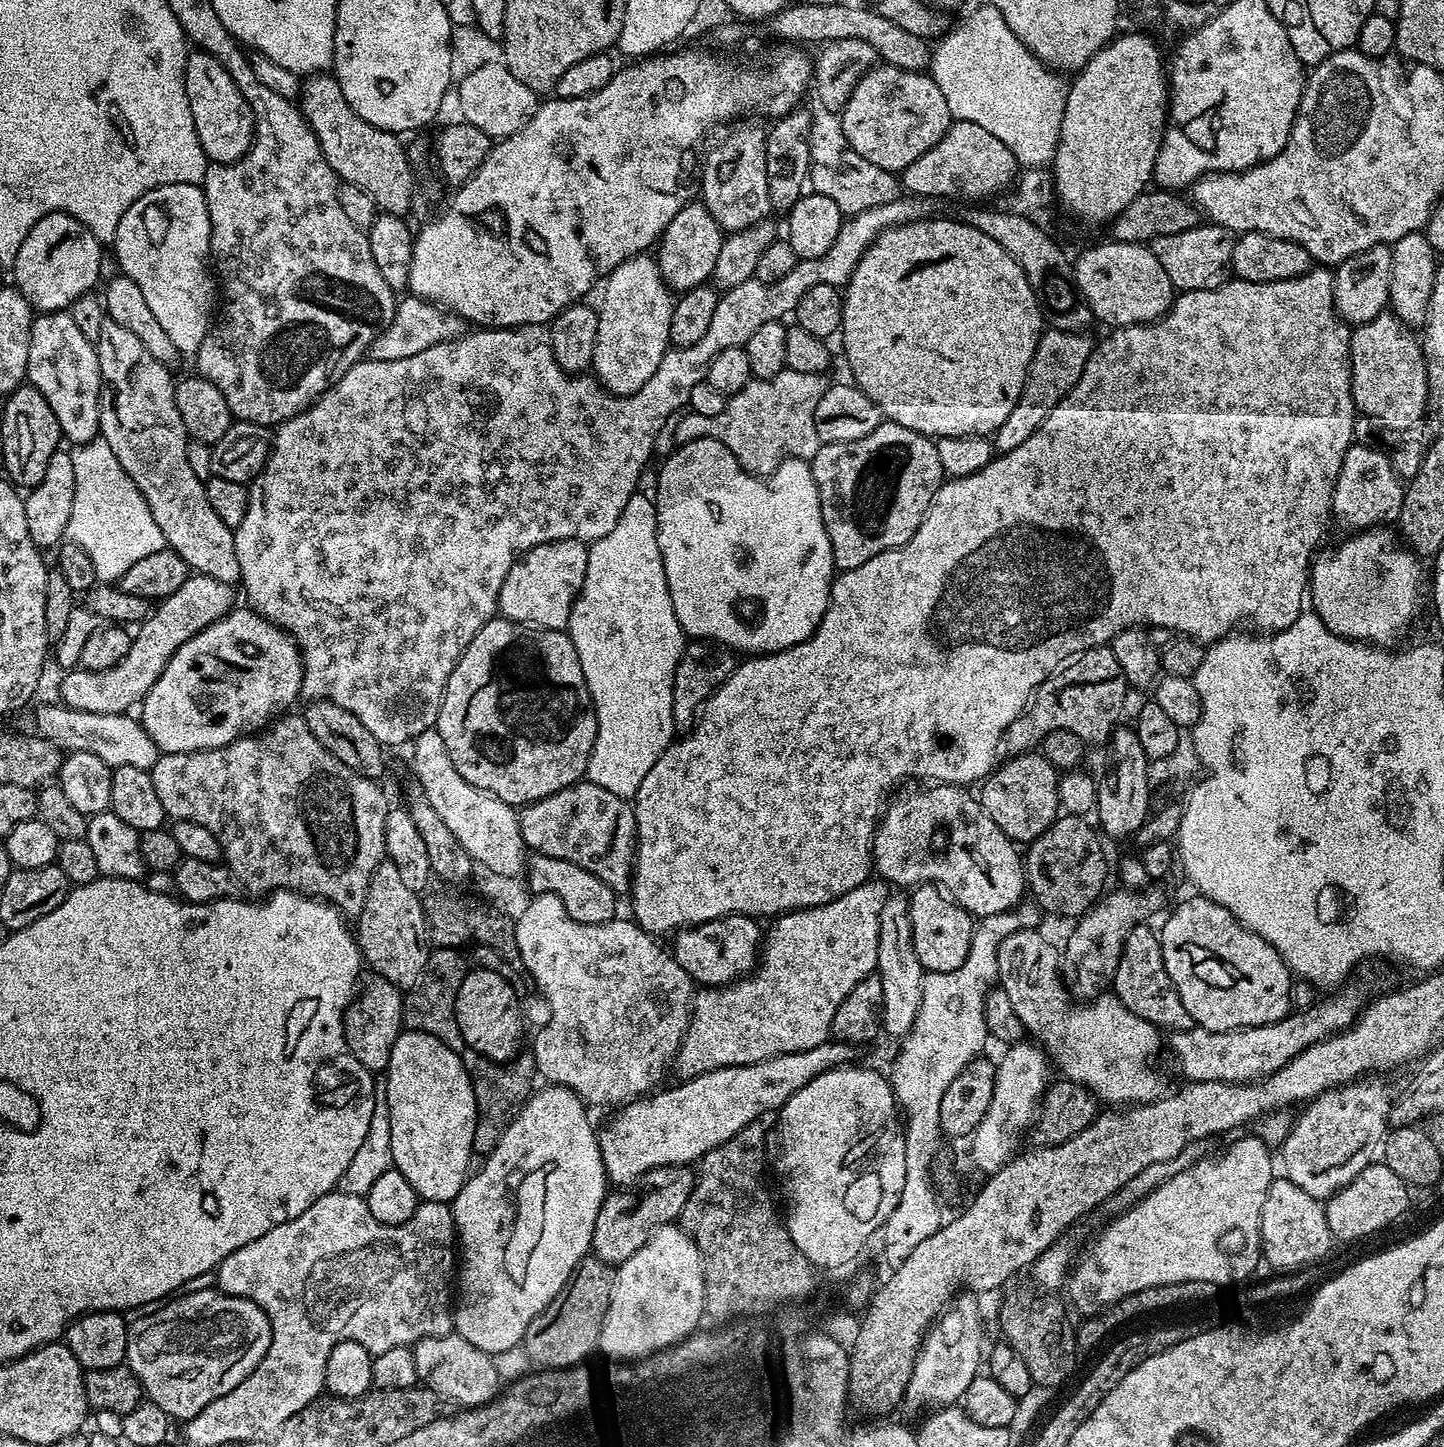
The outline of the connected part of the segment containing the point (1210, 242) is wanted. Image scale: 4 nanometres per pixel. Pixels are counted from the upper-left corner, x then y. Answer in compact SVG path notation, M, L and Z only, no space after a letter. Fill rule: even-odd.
M1211 222L1201 223L1199 228L1182 230L1182 234L1166 234L1151 241L1150 247L1154 258L1166 270L1173 289L1180 292L1194 290L1214 290L1230 278L1229 268L1234 254L1237 233Z

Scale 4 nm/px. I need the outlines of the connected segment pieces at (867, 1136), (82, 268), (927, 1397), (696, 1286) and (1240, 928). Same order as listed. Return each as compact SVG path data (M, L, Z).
M823 1072L818 1074L818 1078L806 1082L806 1086L802 1086L802 1090L798 1090L798 1094L794 1094L789 1103L783 1104L778 1109L778 1115L775 1117L775 1119L777 1118L776 1129L773 1132L771 1129L770 1132L770 1161L773 1165L779 1165L780 1172L784 1174L788 1197L791 1197L793 1235L804 1252L818 1262L821 1270L840 1268L843 1264L850 1263L863 1250L864 1243L871 1236L873 1239L878 1230L884 1227L886 1218L890 1218L890 1210L894 1210L894 1206L898 1206L898 1198L902 1198L902 1185L906 1183L906 1142L904 1141L902 1120L898 1115L898 1105L896 1096L892 1093L891 1083L884 1082L884 1085L881 1086L880 1104L867 1104L864 1100L856 1100L860 1096L858 1089L852 1088L848 1092L846 1077L836 1075L840 1074Z
M51 212L46 218L39 220L26 234L26 242L22 242L22 250L18 250L18 258L12 264L10 275L14 279L14 287L26 298L26 302L37 313L63 312L71 309L73 302L82 294L93 291L100 276L100 248L102 242L94 238L94 234L82 222L78 222L65 212Z
M972 1294L957 1295L924 1333L920 1353L904 1391L902 1404L905 1409L908 1407L912 1412L923 1413L925 1410L952 1406L963 1401L966 1386L970 1386L970 1382L974 1382L981 1371L982 1353L986 1348L984 1324L980 1321L980 1304L975 1299L979 1300Z
M679 1225L660 1227L642 1249L615 1269L599 1351L612 1358L626 1358L622 1360L649 1357L692 1334L705 1315L704 1306L704 1263L696 1243Z
M1192 894L1189 900L1182 901L1165 918L1164 925L1159 925L1158 935L1160 937L1160 945L1162 946L1162 958L1166 966L1166 974L1170 974L1170 982L1174 982L1174 990L1178 990L1178 998L1182 998L1182 1006L1186 1006L1193 1025L1205 1028L1211 1032L1235 1032L1238 1028L1253 1028L1254 1026L1262 1026L1263 1024L1273 1024L1274 1022L1278 1022L1282 1017L1289 1015L1290 1009L1293 1007L1291 1004L1294 977L1289 972L1286 962L1278 954L1278 950L1274 950L1274 946L1270 946L1260 936L1251 935L1243 924L1239 924L1233 918L1230 910L1226 910L1218 902L1207 900L1205 896L1199 894Z

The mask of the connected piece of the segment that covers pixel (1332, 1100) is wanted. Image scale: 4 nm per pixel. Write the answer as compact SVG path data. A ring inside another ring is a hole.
M1359 1078L1329 1092L1321 1092L1314 1099L1307 1101L1300 1109L1300 1117L1291 1121L1288 1137L1279 1145L1278 1156L1284 1159L1283 1175L1294 1186L1306 1190L1314 1199L1324 1202L1329 1196L1342 1190L1358 1175L1362 1169L1373 1163L1378 1149L1383 1145L1385 1135L1389 1131L1388 1111L1392 1109L1392 1100L1388 1096L1388 1088L1380 1080Z

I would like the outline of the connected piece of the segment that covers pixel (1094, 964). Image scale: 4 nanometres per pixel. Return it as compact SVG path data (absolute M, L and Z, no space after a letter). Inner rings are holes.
M1153 890L1109 891L1075 921L1076 929L1062 944L1062 979L1071 995L1088 1002L1107 993L1122 958L1125 938L1134 926L1145 923L1160 908L1160 896ZM1109 895L1109 896L1108 896ZM1081 996L1081 997L1080 997Z

